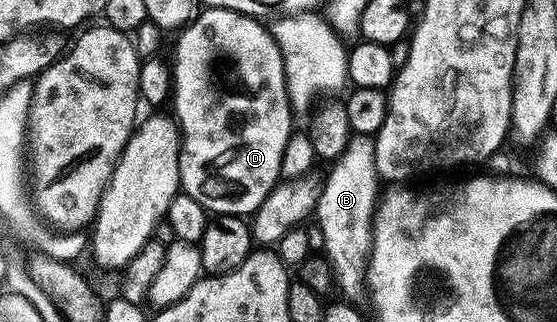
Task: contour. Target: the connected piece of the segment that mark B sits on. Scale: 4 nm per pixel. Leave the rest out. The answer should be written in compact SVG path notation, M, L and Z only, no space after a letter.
M350 135L345 149L332 161L329 177L323 180L320 185L321 193L317 199L317 207L315 209L315 221L317 220L317 228L321 231L321 236L325 239L324 255L333 266L335 273L335 284L346 301L357 302L362 299L363 283L365 281L365 267L369 264L369 251L373 248L373 214L376 203L379 199L379 188L377 192L377 184L379 185L379 177L377 175L377 167L375 166L375 146L373 145L374 137Z

